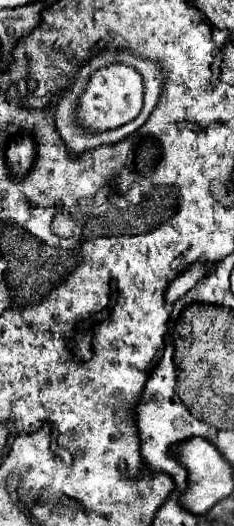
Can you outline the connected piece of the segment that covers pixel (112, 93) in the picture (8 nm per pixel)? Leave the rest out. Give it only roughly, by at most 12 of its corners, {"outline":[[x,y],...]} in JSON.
{"outline":[[108,64],[90,76],[76,122],[92,134],[140,114],[144,80]]}

